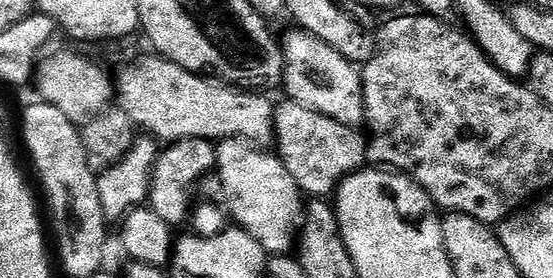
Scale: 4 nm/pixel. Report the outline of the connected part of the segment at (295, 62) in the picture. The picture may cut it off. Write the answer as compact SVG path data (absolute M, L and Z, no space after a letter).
M294 31L281 37L283 53L283 84L287 89L286 100L294 101L296 105L305 107L309 111L317 111L317 115L325 115L329 119L337 119L337 123L359 127L364 124L363 115L363 74L357 68L356 62L345 59L329 43L317 39L312 33Z

